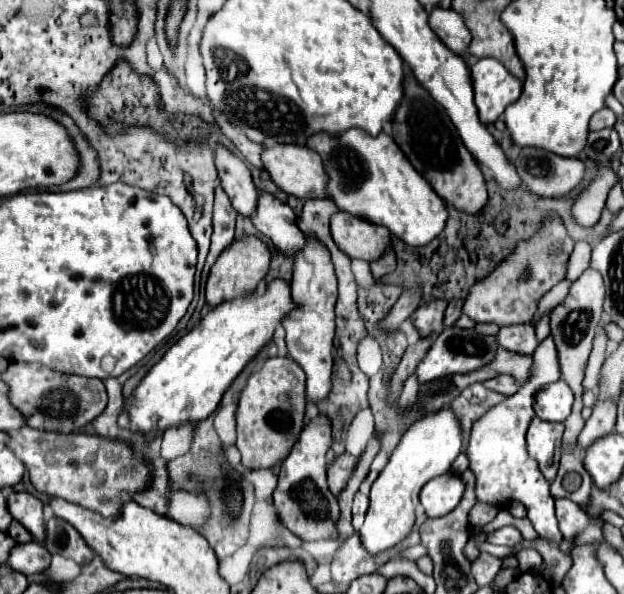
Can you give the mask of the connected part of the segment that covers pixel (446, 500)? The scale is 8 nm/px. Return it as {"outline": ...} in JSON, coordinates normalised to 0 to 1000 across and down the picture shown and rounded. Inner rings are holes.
{"outline":[[[713,796],[710,803],[691,806],[675,823],[675,850],[684,870],[710,870],[726,860],[745,827],[745,813],[732,796]]]}

